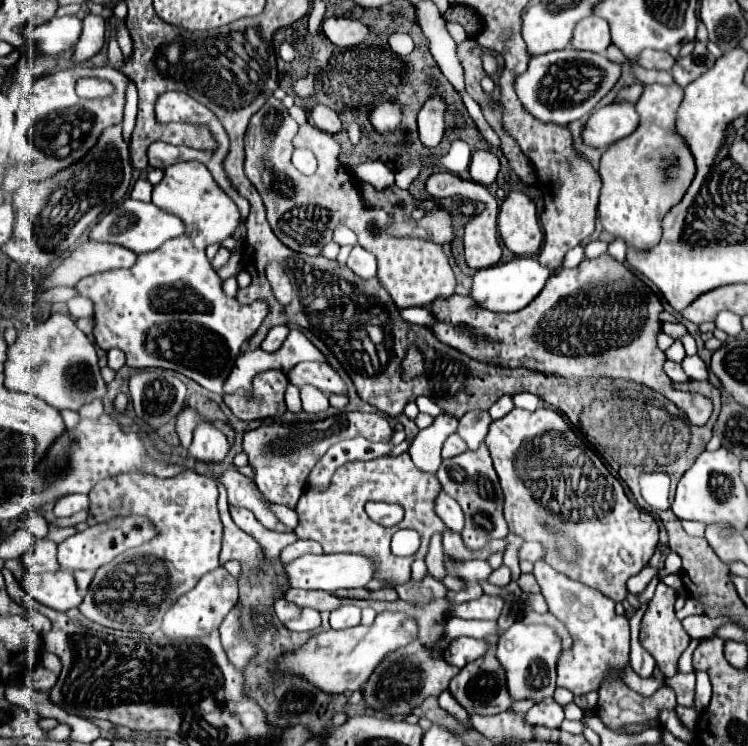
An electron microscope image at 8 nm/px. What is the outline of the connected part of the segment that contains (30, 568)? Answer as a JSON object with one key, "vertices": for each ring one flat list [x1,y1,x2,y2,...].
{"vertices":[[37,540,23,556,21,564,25,572,57,572,59,562,57,562,57,544,51,540]]}

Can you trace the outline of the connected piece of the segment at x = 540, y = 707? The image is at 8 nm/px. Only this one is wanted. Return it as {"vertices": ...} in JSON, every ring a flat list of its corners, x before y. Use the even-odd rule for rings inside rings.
{"vertices":[[545,698,525,714,525,720,535,726,541,724,547,728,559,728,563,722,563,708,555,702,555,698]]}

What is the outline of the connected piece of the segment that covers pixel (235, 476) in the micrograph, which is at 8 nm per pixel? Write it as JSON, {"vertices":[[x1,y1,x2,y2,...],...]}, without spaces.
{"vertices":[[225,470,221,474,221,482,227,488,227,496,229,496,229,504,233,506,243,506,249,508,255,518,267,528,267,530,275,530,275,532,289,532,287,528,283,528,283,524,279,524,275,520,275,516,271,516,271,512,267,512,265,504,259,500,259,496,255,496,255,490,251,488,251,480,243,474,239,474,237,470]]}

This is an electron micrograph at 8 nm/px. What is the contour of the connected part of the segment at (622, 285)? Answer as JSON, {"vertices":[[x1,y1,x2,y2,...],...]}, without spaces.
{"vertices":[[603,254,599,260,583,260,575,270,563,270,547,280,543,292,523,310,513,314,497,314,487,308,481,308,471,296,453,294,449,300,435,300,437,304,447,304,447,308,431,308,437,316,435,336,449,344,451,348,467,354,469,358,499,366,499,368,527,368,541,374,555,374,565,380,583,380,583,378,611,378,611,380,633,380,641,386,651,388,653,392,663,394,671,400,693,426,705,426,711,416,711,400,697,394,677,392,671,388,671,380,663,372,665,354,657,348,655,334,661,328,659,312,663,310,659,298,651,288,641,282,627,264,615,264,611,256]]}

